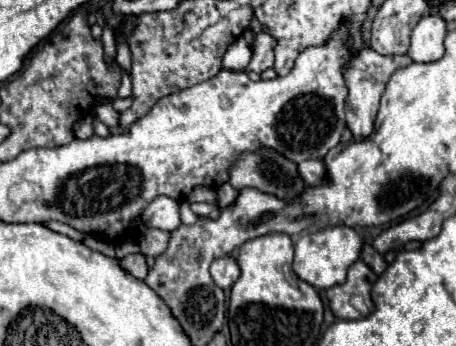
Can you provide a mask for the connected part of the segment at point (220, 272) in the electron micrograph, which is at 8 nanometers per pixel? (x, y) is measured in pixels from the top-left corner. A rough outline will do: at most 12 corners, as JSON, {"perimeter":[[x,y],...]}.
{"perimeter":[[232,256],[216,258],[210,276],[216,286],[230,288],[240,268]]}

